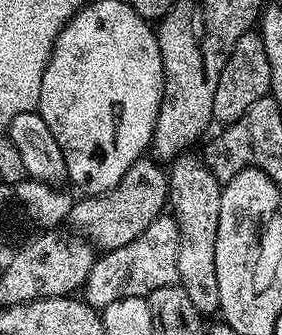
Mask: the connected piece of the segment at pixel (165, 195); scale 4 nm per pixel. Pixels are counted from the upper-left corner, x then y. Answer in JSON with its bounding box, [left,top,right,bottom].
[70,157,169,252]

